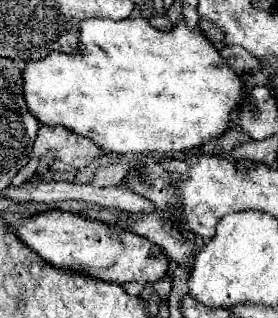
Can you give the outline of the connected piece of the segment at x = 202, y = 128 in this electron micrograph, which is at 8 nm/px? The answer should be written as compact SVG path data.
M88 18L80 22L80 54L60 54L60 52L52 52L48 54L44 60L38 62L26 62L22 78L24 78L24 98L26 104L30 108L30 112L38 118L40 124L48 124L48 126L64 126L84 138L90 138L92 142L96 142L100 148L108 150L108 152L118 152L118 154L126 154L126 152L162 152L162 154L180 154L180 152L188 152L192 148L200 148L202 144L220 138L226 130L230 130L232 126L232 112L236 112L238 116L242 114L244 108L252 108L252 98L248 96L248 84L242 80L246 74L250 74L248 70L236 72L232 66L228 66L228 62L220 56L220 52L214 48L214 44L202 34L200 28L188 28L186 20L182 18L174 30L170 32L160 32L156 28L152 28L148 24L148 20L144 18L136 18L136 20L110 20L110 18Z

